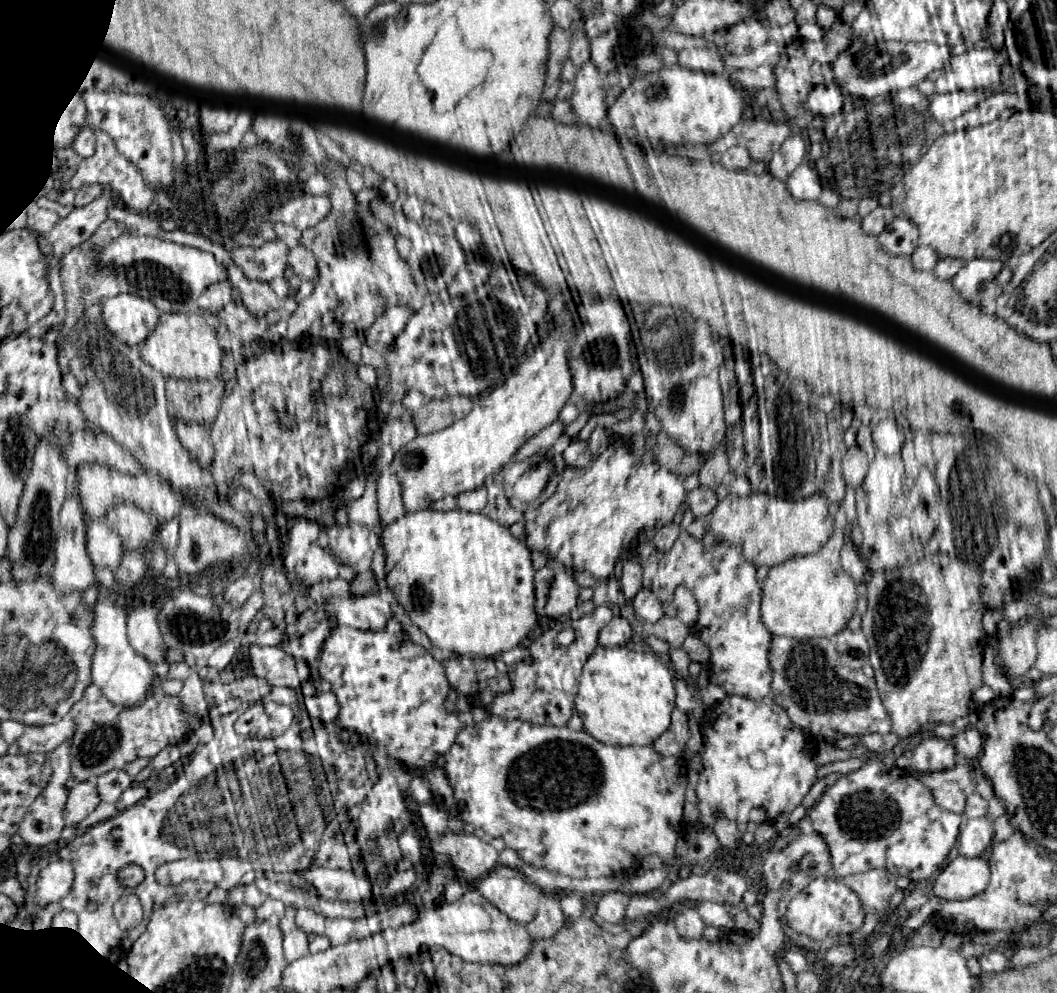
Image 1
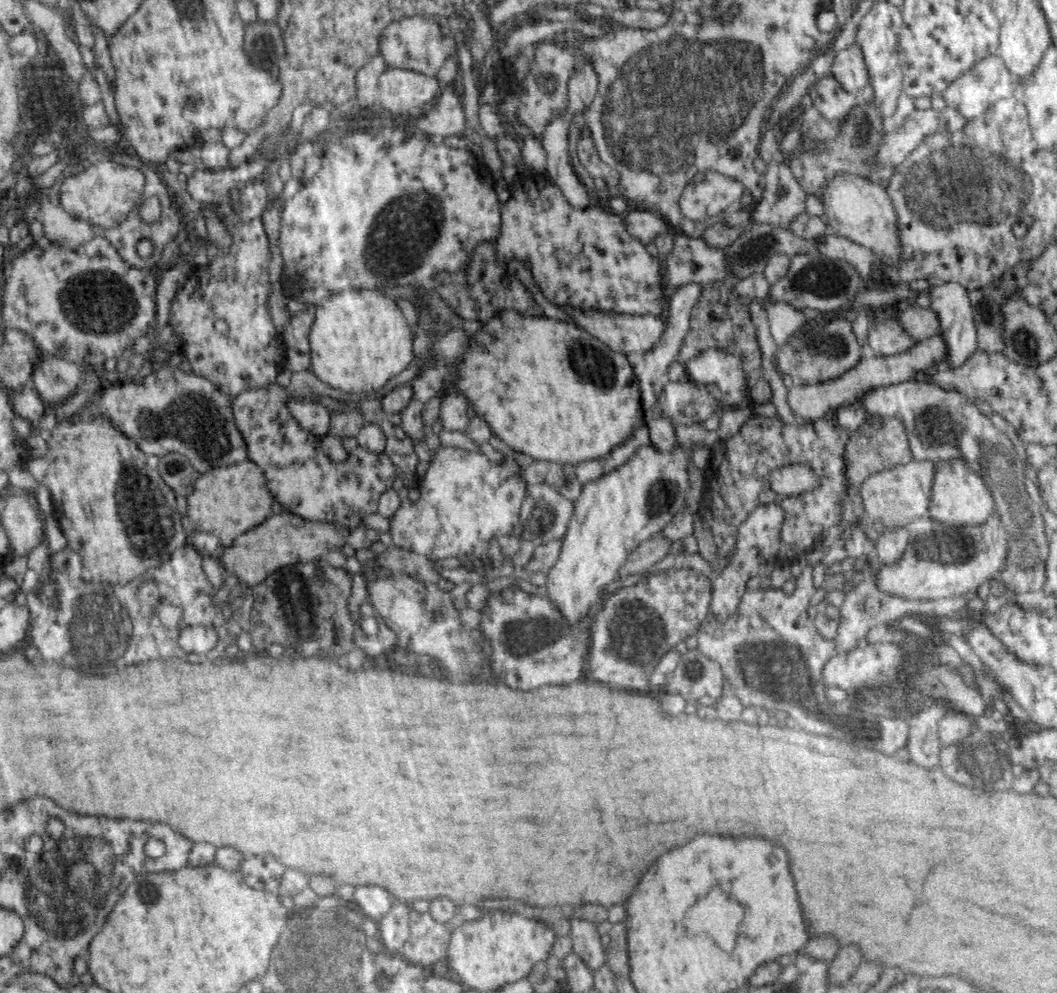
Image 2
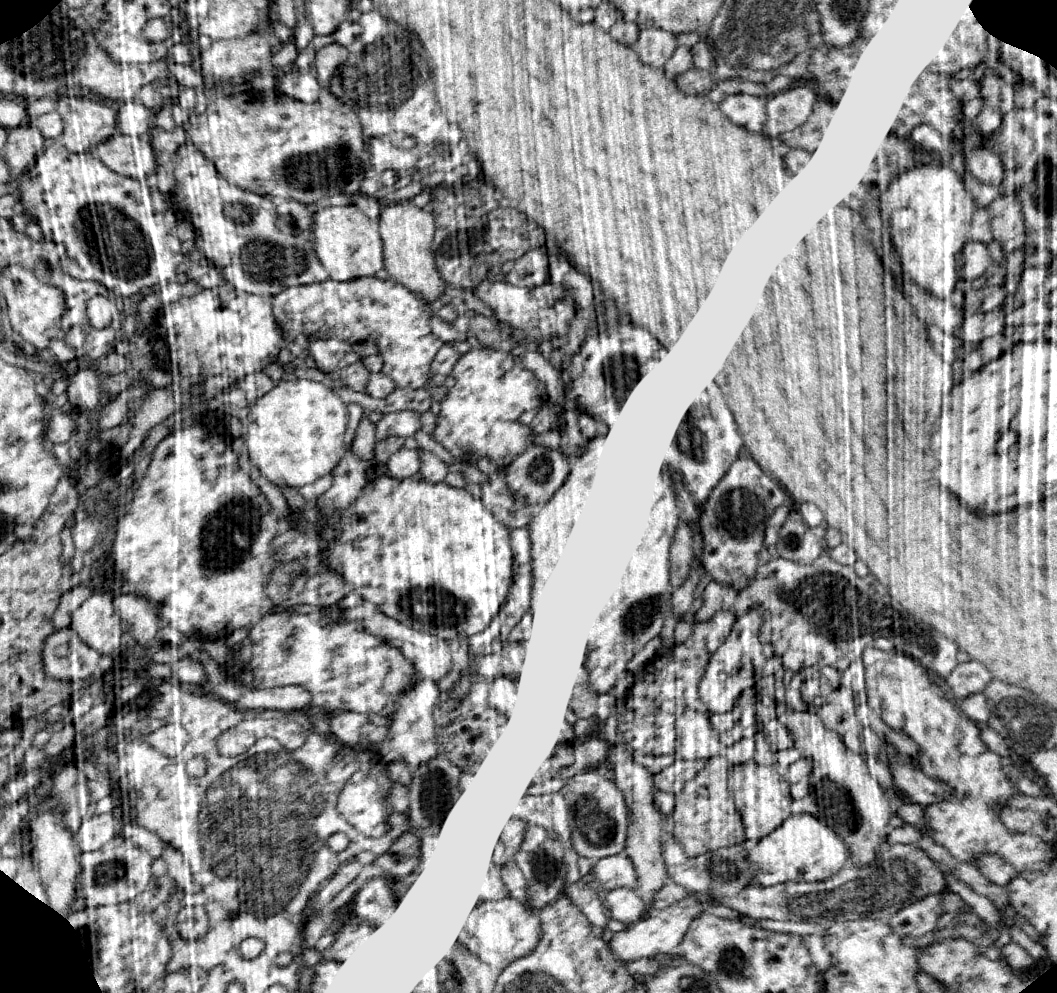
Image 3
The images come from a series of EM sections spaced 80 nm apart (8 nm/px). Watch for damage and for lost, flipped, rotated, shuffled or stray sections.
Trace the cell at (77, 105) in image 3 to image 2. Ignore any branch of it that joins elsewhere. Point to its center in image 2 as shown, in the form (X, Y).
(14, 365)

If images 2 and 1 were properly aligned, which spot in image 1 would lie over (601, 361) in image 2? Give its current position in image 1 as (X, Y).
(413, 603)

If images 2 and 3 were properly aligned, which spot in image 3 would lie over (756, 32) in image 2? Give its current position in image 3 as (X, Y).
(245, 933)

